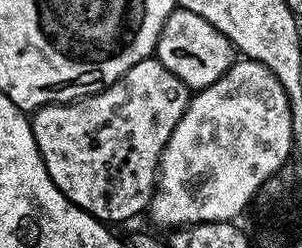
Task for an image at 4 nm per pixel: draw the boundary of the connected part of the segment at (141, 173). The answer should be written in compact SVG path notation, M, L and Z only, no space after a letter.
M150 57L139 61L123 78L116 79L111 86L104 87L102 91L97 91L93 95L84 96L72 103L52 103L46 107L37 108L31 115L33 136L37 142L37 148L43 157L45 168L51 177L51 181L66 195L72 206L80 207L88 215L94 215L95 218L100 219L106 225L121 223L124 219L133 219L140 211L142 214L148 208L149 200L153 198L157 181L157 163L161 160L161 150L167 145L167 141L171 137L175 125L179 125L179 121L185 112L185 106L189 103L190 98L190 88L186 87L183 81L179 81L179 77L175 77L175 73L167 70L158 59Z

